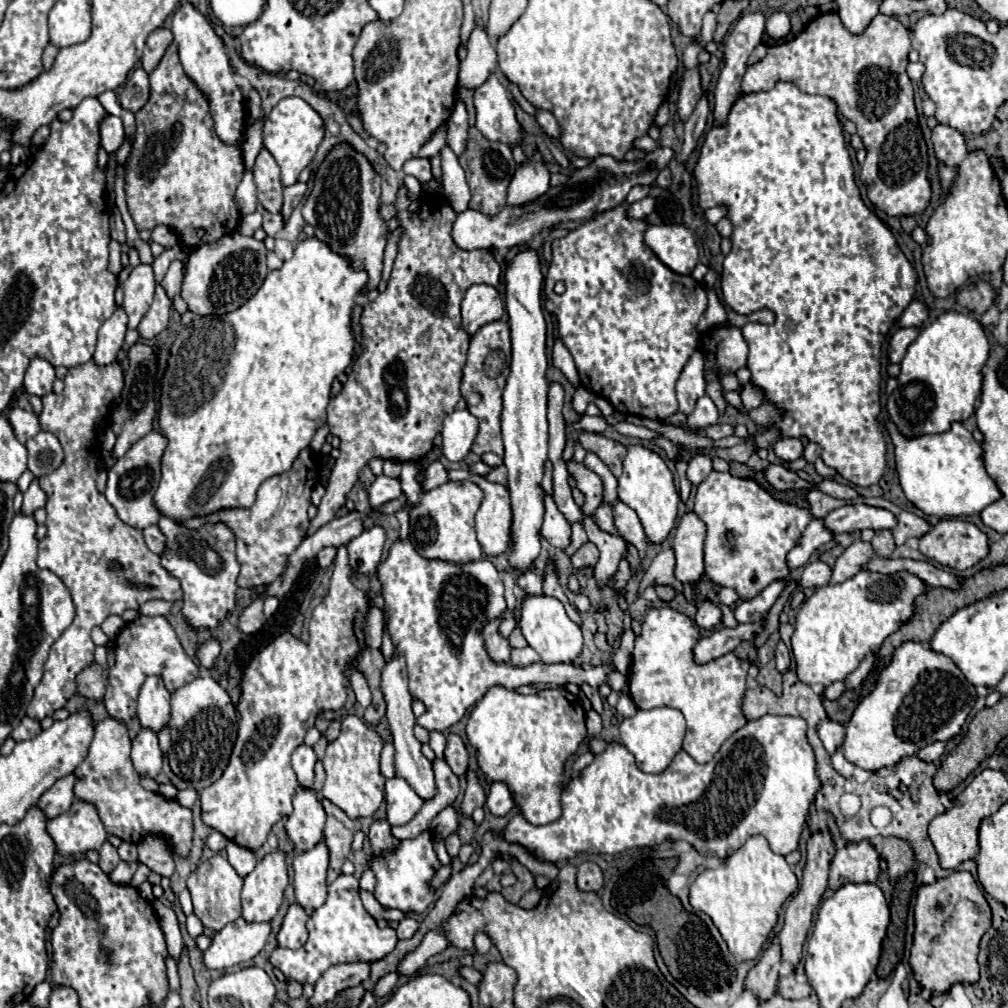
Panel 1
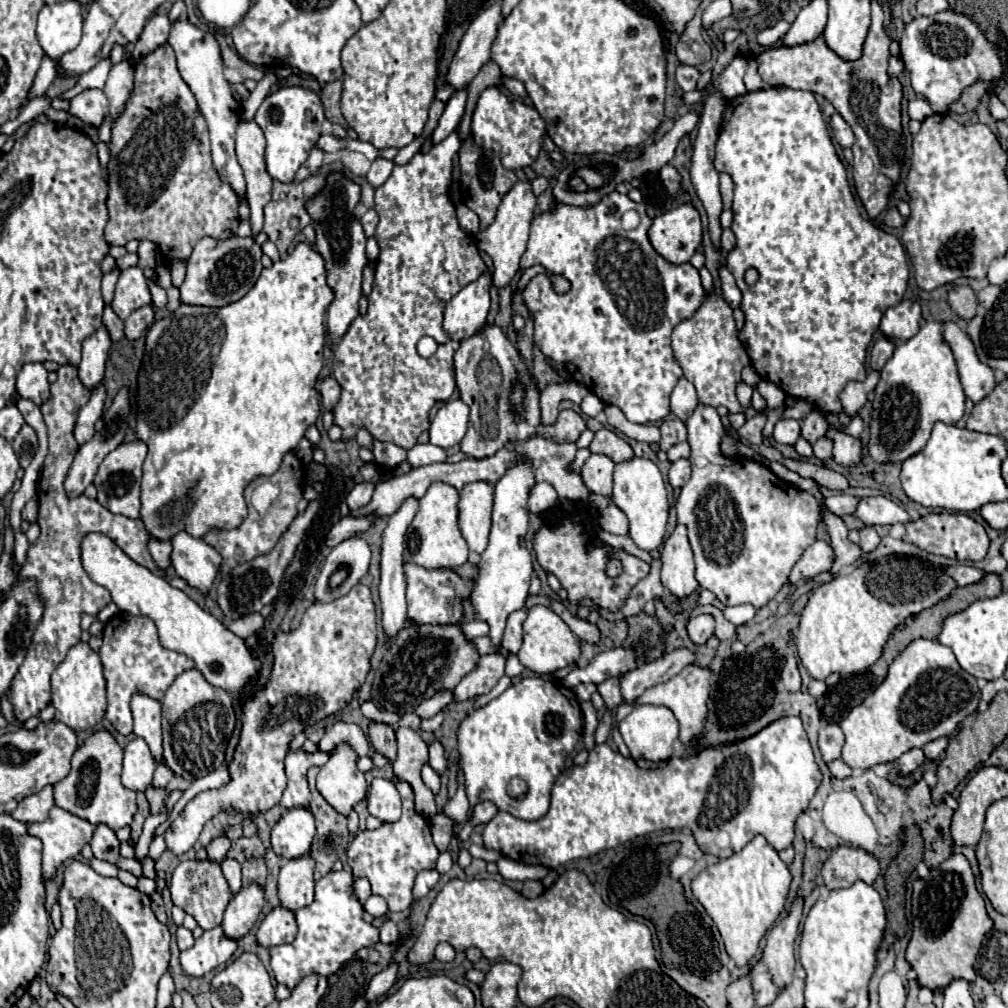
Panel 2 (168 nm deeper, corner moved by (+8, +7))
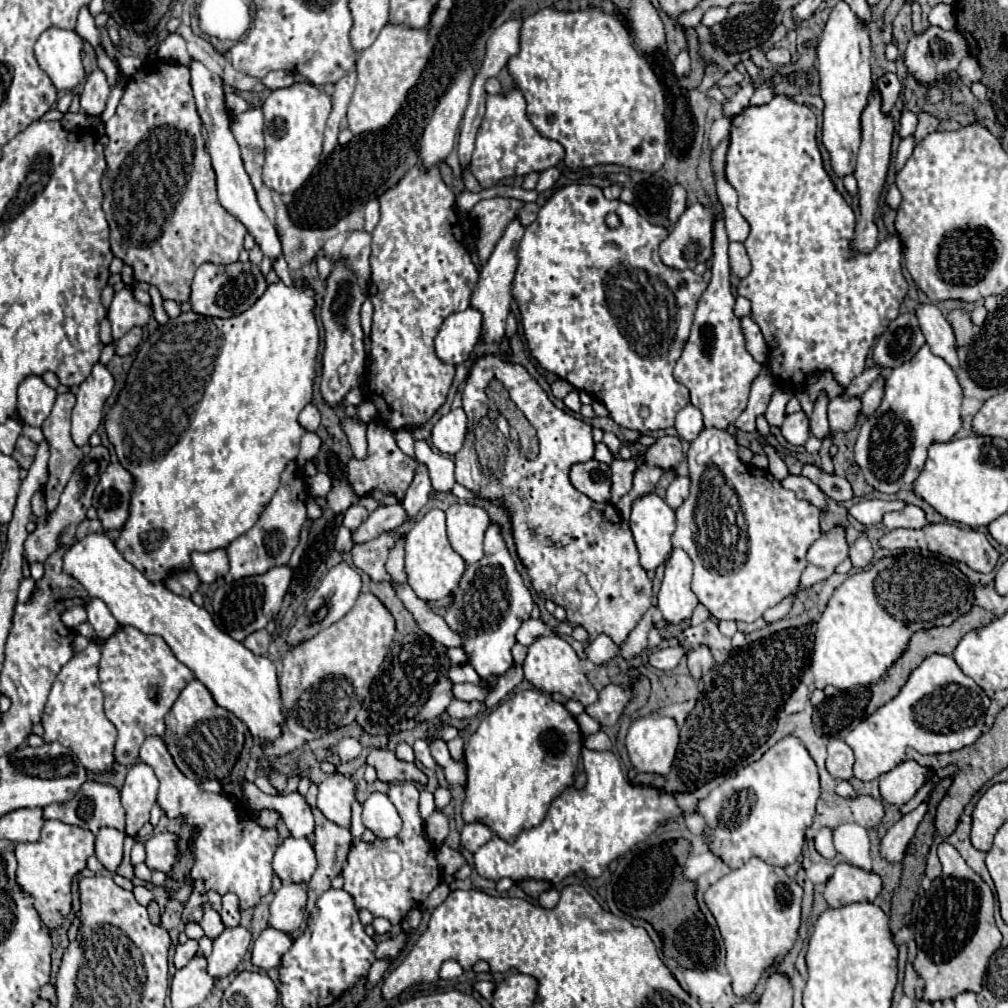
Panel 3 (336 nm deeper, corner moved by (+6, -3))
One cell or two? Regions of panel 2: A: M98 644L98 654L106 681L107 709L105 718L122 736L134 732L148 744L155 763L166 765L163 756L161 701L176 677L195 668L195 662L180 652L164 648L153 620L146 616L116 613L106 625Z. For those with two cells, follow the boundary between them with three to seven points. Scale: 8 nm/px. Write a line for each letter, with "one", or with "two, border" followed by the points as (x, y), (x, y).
A: two, border (160, 701), (146, 693), (136, 693), (130, 699), (133, 731)

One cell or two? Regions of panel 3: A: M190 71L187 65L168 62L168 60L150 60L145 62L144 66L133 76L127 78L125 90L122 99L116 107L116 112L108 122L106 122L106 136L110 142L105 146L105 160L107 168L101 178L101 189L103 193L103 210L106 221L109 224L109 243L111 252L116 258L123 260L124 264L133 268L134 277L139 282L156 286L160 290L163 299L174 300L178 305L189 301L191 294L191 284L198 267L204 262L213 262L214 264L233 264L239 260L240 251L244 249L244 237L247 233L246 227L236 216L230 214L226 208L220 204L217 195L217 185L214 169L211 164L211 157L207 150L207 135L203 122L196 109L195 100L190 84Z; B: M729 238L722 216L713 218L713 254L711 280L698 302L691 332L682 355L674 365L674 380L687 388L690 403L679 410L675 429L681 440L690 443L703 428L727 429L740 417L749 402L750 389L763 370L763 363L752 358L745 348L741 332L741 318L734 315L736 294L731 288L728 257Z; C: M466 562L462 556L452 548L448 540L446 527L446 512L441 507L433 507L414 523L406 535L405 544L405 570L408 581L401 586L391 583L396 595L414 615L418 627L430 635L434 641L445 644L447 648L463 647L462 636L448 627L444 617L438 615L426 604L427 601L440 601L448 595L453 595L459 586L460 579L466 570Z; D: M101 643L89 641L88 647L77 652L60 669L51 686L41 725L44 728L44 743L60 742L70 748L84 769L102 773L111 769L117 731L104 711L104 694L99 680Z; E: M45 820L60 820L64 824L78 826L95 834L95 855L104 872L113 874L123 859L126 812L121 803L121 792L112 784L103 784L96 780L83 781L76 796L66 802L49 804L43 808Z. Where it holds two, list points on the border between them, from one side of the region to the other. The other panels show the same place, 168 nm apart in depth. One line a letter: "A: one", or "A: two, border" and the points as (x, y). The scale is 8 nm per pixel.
A: one
B: two, border (690, 403), (701, 413), (702, 423), (705, 427)
C: two, border (406, 583), (419, 597), (426, 601)
D: one
E: two, border (122, 831), (114, 827), (103, 826), (95, 835)

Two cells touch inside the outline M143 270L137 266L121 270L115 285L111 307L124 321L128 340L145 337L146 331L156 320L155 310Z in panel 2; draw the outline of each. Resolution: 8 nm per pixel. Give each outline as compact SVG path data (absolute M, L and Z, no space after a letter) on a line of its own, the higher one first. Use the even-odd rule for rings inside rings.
M133 266L121 270L118 276L111 307L120 320L126 321L134 310L152 305L147 278L142 272L141 268Z
M152 305L144 306L134 310L127 320L124 321L124 333L128 340L136 340L145 337L146 331L156 320L155 310Z

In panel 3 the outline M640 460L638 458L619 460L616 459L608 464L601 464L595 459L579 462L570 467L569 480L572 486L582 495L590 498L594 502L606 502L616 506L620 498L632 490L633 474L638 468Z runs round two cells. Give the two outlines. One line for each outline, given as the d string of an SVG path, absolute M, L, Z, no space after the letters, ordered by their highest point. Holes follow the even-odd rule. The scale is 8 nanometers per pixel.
M638 458L612 461L609 465L611 471L611 488L608 497L609 504L616 506L620 498L632 490L633 474L638 468Z
M595 459L570 467L569 480L582 495L594 502L606 502L610 496L611 471L608 464Z

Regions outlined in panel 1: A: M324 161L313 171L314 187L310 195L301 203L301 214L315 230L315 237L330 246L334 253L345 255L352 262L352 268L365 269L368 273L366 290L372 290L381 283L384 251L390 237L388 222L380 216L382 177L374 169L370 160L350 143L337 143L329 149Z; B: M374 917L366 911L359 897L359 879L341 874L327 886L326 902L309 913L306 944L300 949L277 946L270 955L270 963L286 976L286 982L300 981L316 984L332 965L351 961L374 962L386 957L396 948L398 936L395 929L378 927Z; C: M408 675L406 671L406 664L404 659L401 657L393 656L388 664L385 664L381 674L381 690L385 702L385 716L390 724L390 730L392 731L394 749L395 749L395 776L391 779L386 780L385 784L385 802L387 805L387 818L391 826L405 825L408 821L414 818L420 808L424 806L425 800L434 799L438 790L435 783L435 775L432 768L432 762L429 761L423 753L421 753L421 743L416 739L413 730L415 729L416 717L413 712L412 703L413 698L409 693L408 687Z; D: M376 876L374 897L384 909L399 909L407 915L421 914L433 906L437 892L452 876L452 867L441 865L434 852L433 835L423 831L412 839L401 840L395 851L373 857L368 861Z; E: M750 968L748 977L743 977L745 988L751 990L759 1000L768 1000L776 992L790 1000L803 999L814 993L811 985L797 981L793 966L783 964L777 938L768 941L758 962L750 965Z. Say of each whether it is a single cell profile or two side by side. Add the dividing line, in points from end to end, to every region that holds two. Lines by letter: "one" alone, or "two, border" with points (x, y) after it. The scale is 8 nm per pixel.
A: one
B: one
C: two, border (395, 776), (401, 776), (421, 798), (425, 799)
D: two, border (441, 865), (430, 881), (430, 885), (436, 892)
E: two, border (782, 963), (776, 978), (777, 991)

